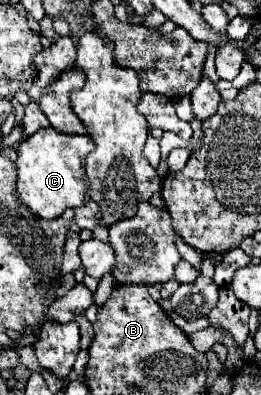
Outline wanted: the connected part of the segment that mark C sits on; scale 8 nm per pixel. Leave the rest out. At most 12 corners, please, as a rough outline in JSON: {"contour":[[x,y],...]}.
{"contour":[[42,128],[16,148],[16,196],[54,220],[90,200],[90,136]]}

